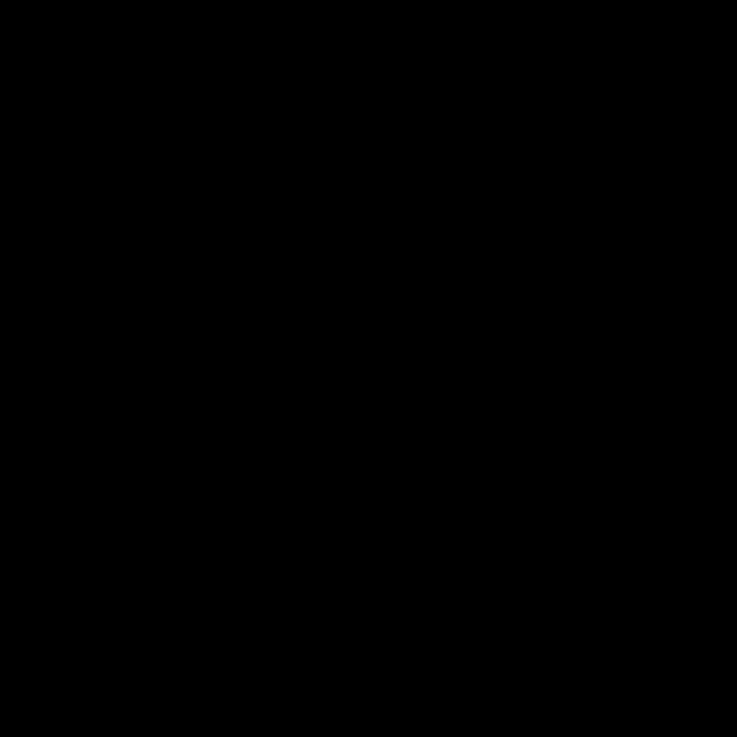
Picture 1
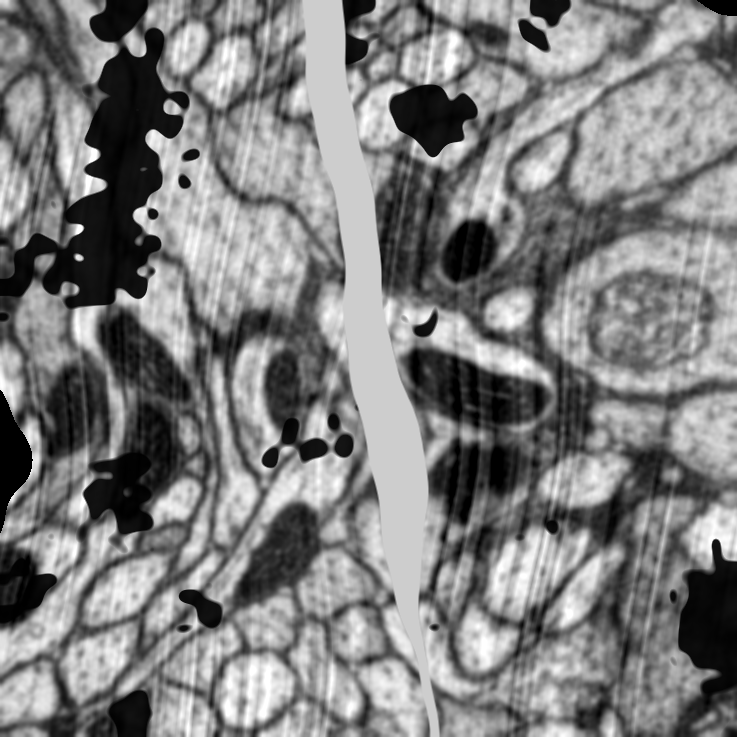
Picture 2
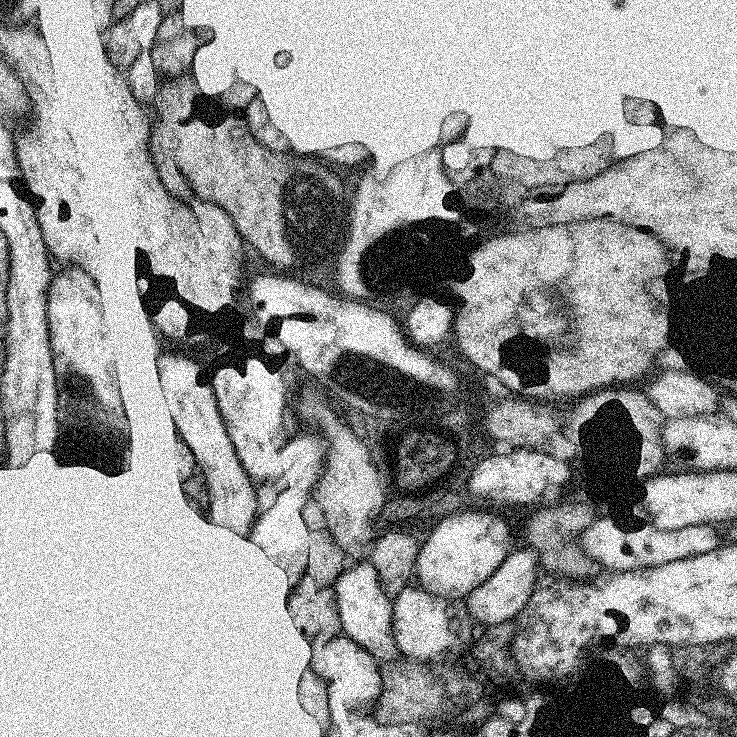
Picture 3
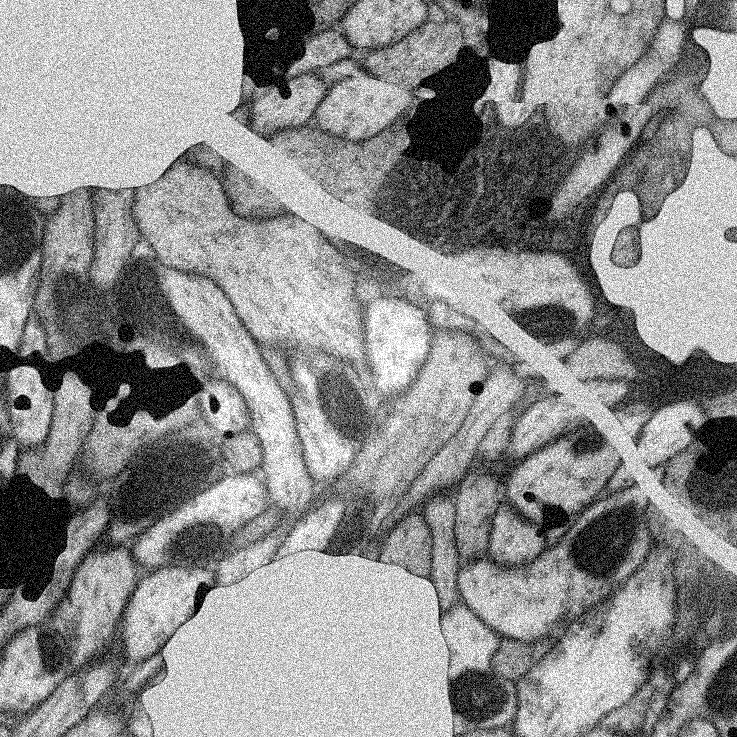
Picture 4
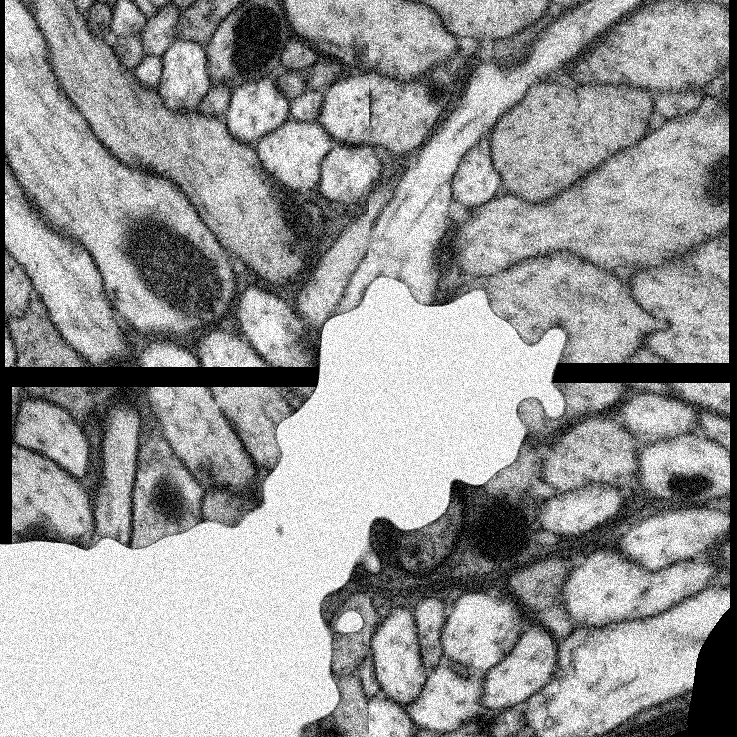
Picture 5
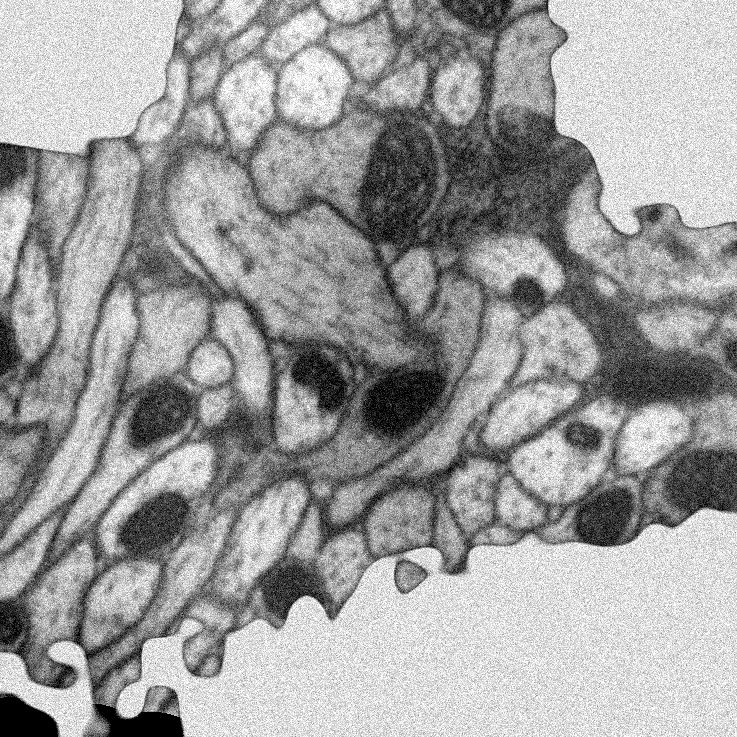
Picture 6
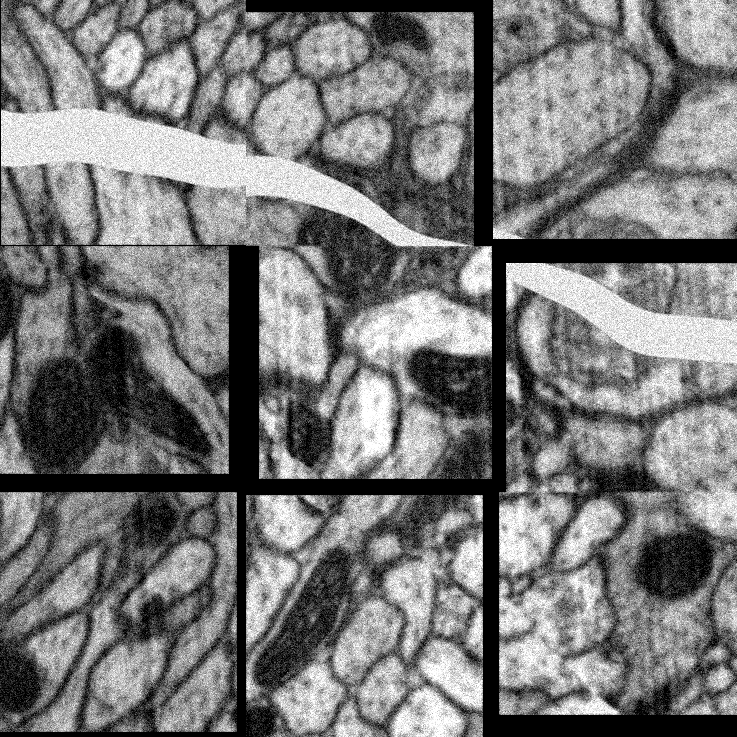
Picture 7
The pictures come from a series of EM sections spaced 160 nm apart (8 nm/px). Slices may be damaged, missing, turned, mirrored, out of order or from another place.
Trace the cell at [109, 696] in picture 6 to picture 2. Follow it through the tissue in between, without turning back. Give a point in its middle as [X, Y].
[91, 667]

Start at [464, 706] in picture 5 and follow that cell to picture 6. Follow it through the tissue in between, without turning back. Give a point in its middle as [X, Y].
[515, 509]

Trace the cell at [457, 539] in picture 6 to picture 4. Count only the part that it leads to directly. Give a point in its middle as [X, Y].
[442, 516]

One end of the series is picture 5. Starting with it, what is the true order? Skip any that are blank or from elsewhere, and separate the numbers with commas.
5, 3, 2, 7, 4, 6

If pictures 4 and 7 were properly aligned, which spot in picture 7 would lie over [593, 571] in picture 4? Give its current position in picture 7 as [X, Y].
[560, 620]

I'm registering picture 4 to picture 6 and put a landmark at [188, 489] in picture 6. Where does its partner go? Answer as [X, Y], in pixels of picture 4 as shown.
[228, 527]

